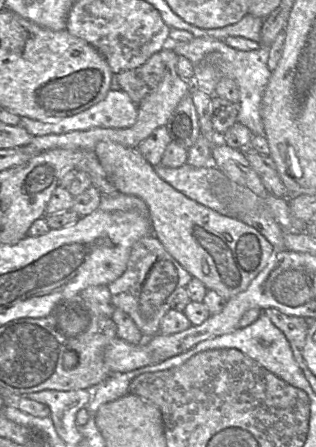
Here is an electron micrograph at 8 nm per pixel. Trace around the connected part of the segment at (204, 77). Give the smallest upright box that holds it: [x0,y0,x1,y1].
[168,36,271,136]

